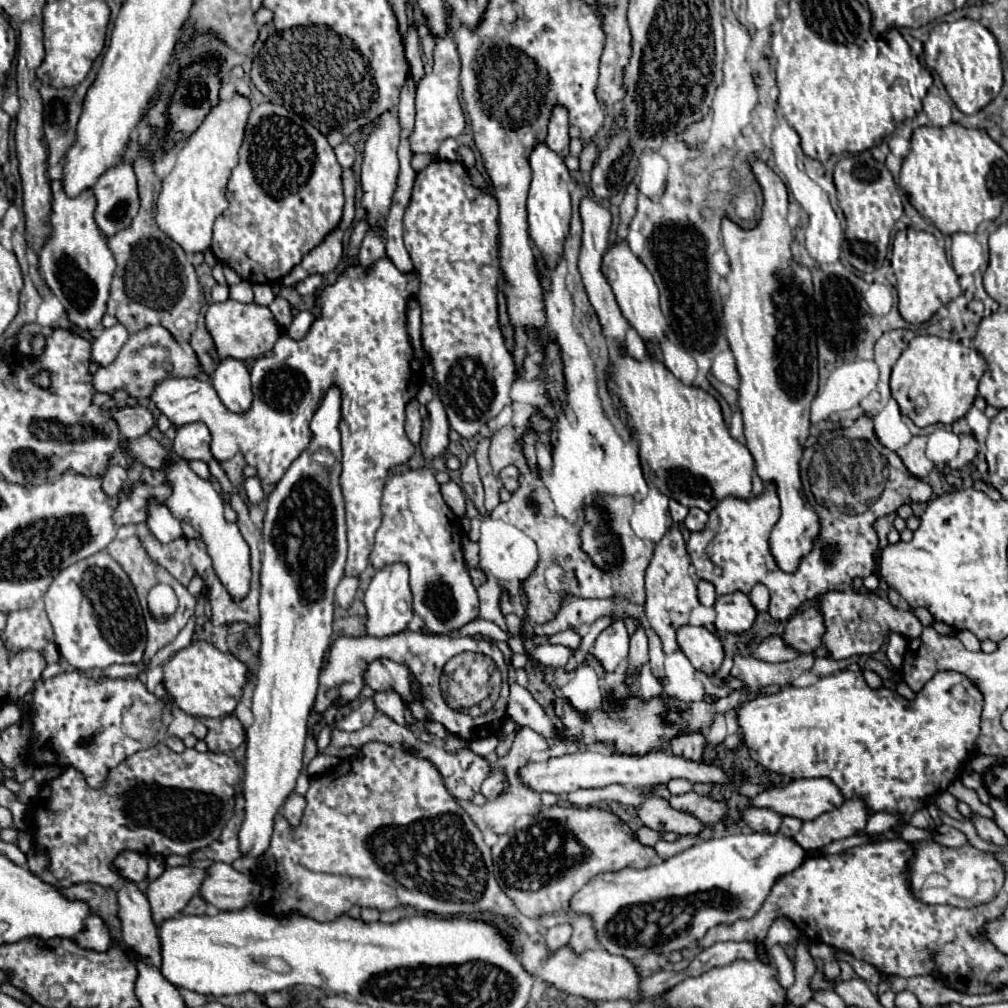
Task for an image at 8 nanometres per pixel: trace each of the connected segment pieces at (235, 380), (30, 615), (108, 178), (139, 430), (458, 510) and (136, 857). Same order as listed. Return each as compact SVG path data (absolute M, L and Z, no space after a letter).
M237 357L219 359L219 365L215 367L215 373L213 373L213 387L229 411L235 411L235 413L247 411L253 401L249 369L245 361Z
M31 607L7 613L7 625L1 639L11 655L23 649L33 649L39 651L47 663L57 663L61 659L45 609Z
M117 163L113 169L107 169L93 185L97 197L95 221L107 237L113 237L121 229L129 229L133 217L137 217L141 199L139 185L131 163Z
M137 405L137 409L133 409L133 417L121 417L121 413L117 413L117 409L111 411L111 417L117 421L119 431L125 439L143 437L155 427L155 417L153 417L151 409L143 407L143 405Z
M449 481L445 485L441 485L441 495L445 499L445 503L453 509L453 513L457 517L463 517L465 515L465 497L463 497L463 491L457 483Z
M125 851L119 853L115 857L115 867L119 869L119 875L139 883L147 877L147 857L143 853L133 853L133 851Z

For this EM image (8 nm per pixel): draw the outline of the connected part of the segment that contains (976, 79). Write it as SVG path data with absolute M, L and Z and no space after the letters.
M973 19L935 25L925 41L925 64L939 73L949 97L965 115L981 111L1002 89L1003 67L997 41L987 27Z

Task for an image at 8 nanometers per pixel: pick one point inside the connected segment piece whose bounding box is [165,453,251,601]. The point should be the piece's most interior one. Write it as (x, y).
(194, 500)

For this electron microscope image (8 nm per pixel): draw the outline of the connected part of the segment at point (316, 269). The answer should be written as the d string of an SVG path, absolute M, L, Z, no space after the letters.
M335 229L333 233L329 233L325 237L325 241L321 245L317 245L317 249L309 251L303 257L303 261L287 277L281 279L281 285L293 287L295 283L307 279L313 273L325 275L337 267L341 257L343 257L343 231Z

